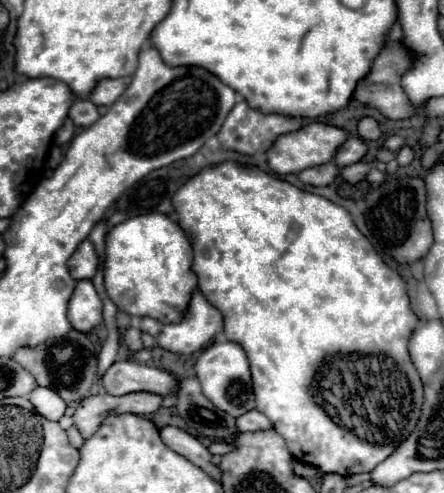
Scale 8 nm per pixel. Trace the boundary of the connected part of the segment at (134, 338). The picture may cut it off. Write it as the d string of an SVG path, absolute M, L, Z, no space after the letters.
M130 327L130 329L126 331L124 339L126 339L126 345L128 345L132 351L140 351L140 349L144 349L144 347L142 347L142 339L140 339L140 329Z

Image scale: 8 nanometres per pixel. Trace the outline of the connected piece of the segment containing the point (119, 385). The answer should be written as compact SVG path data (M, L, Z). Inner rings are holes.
M114 361L102 375L102 387L110 395L126 395L134 391L150 391L168 395L172 391L172 373L148 367L136 361Z

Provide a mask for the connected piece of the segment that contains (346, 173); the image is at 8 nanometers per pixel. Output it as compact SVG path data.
M358 161L358 163L350 165L350 167L344 167L344 169L340 171L340 175L342 175L348 183L358 183L358 181L362 181L368 173L370 173L370 165L368 165L368 163L362 163L362 161Z

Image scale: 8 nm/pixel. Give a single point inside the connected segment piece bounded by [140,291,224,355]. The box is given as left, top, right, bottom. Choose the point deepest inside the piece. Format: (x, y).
(201, 321)

